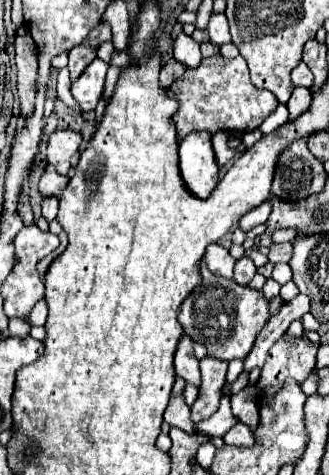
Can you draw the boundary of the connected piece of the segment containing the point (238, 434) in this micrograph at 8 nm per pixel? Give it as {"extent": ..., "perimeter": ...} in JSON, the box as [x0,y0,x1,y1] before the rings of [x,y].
{"extent":[223,423,255,447],"perimeter":[[[237,423],[225,437],[223,441],[227,445],[236,445],[241,447],[253,447],[255,445],[255,437],[251,433],[251,429],[245,423]]]}

